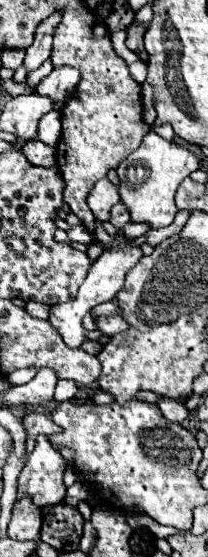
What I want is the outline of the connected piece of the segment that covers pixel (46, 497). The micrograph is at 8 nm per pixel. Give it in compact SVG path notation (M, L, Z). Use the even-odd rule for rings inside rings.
M37 436L35 450L29 454L27 464L19 474L17 496L31 496L33 504L39 508L55 506L65 498L63 472L67 462L51 446L47 436Z

